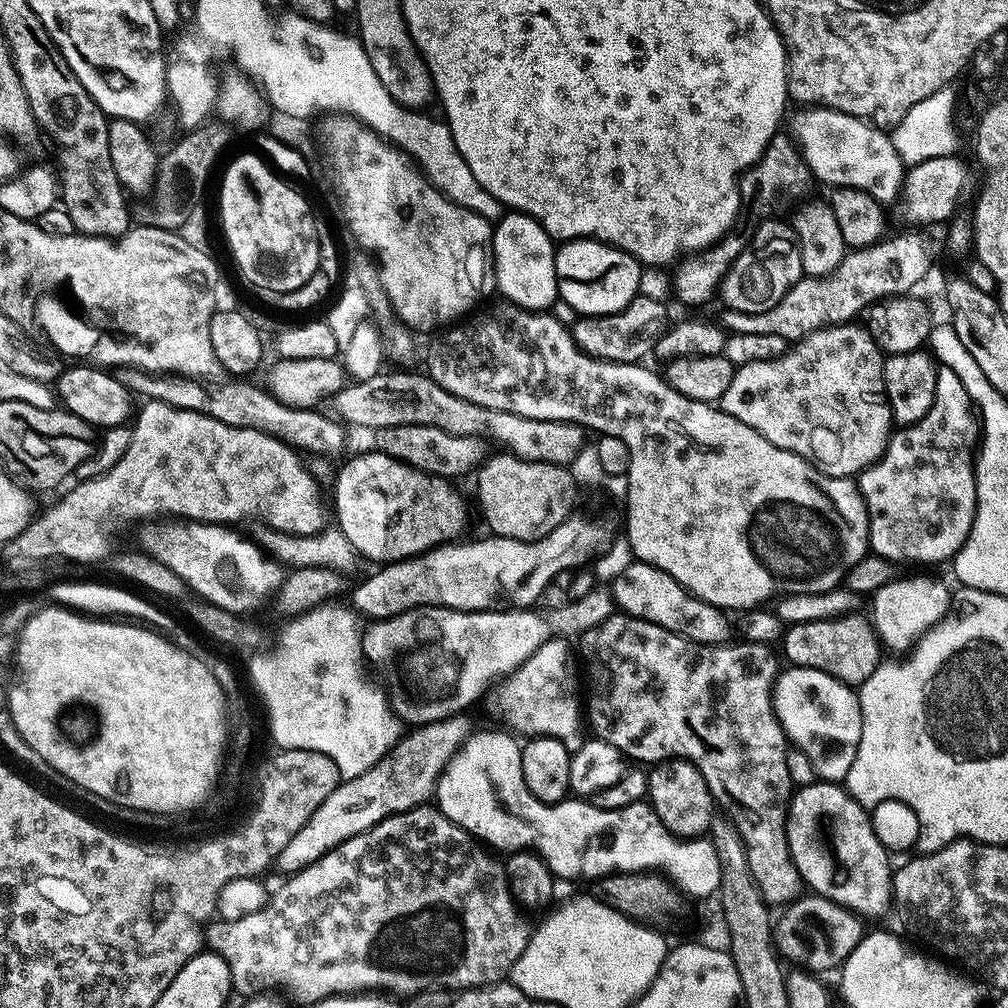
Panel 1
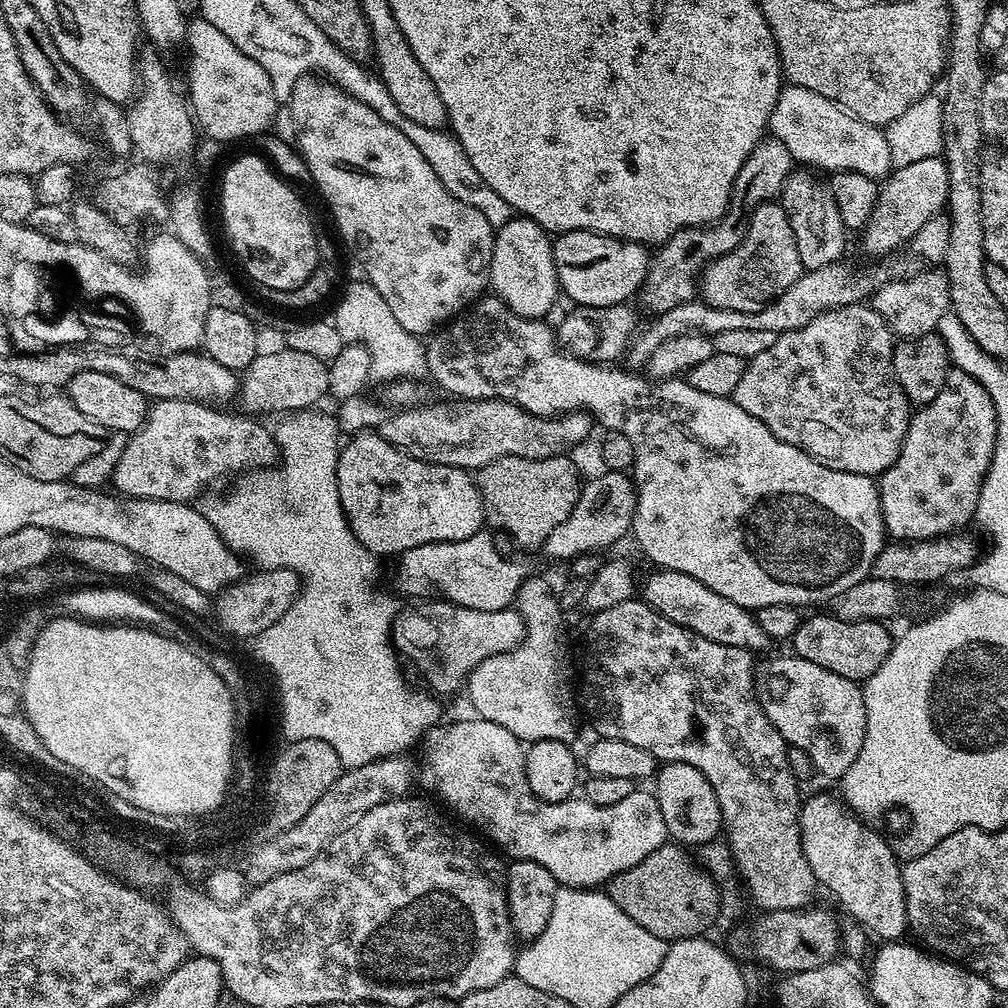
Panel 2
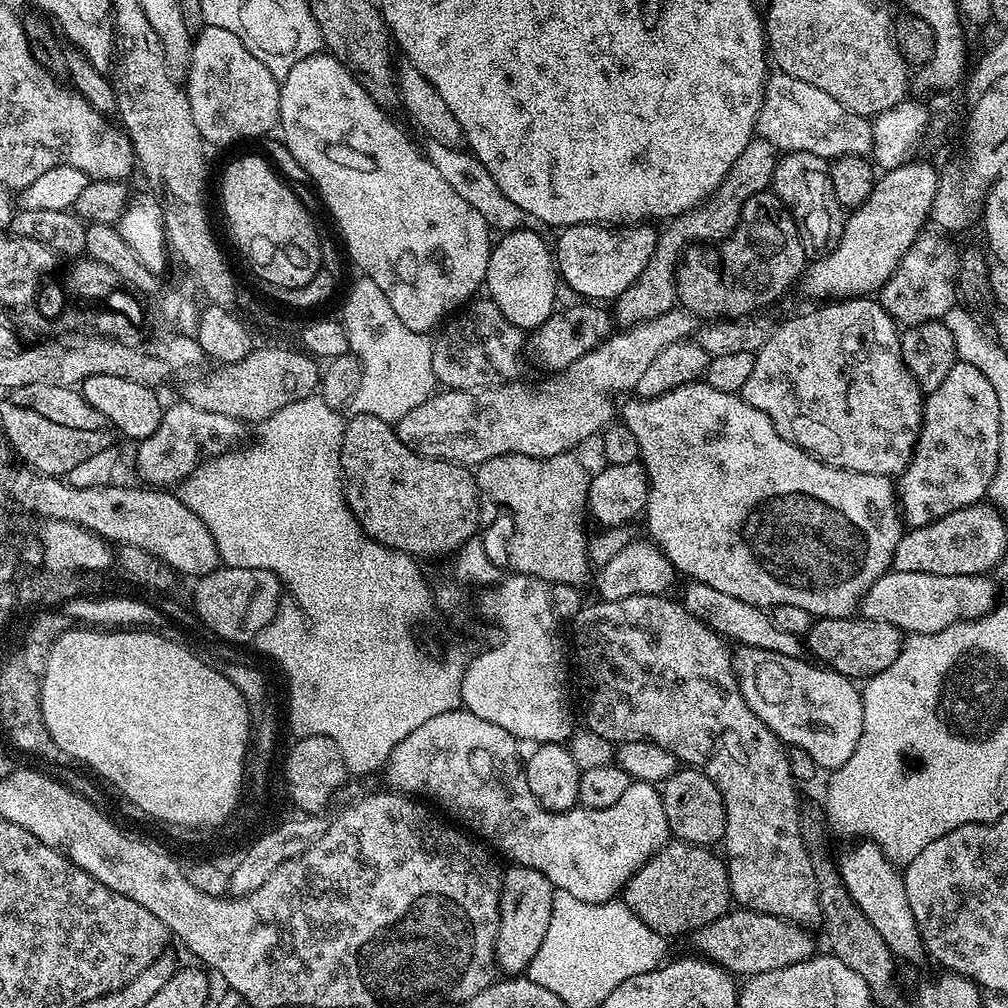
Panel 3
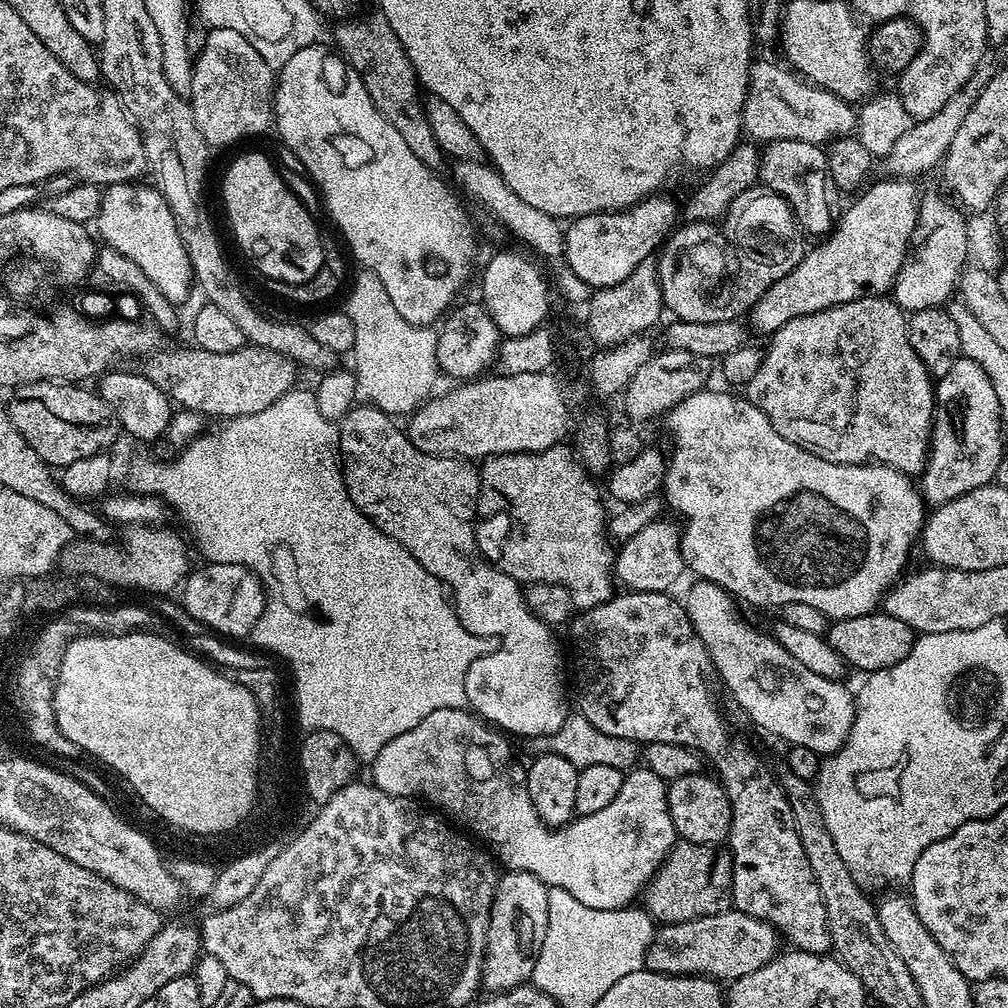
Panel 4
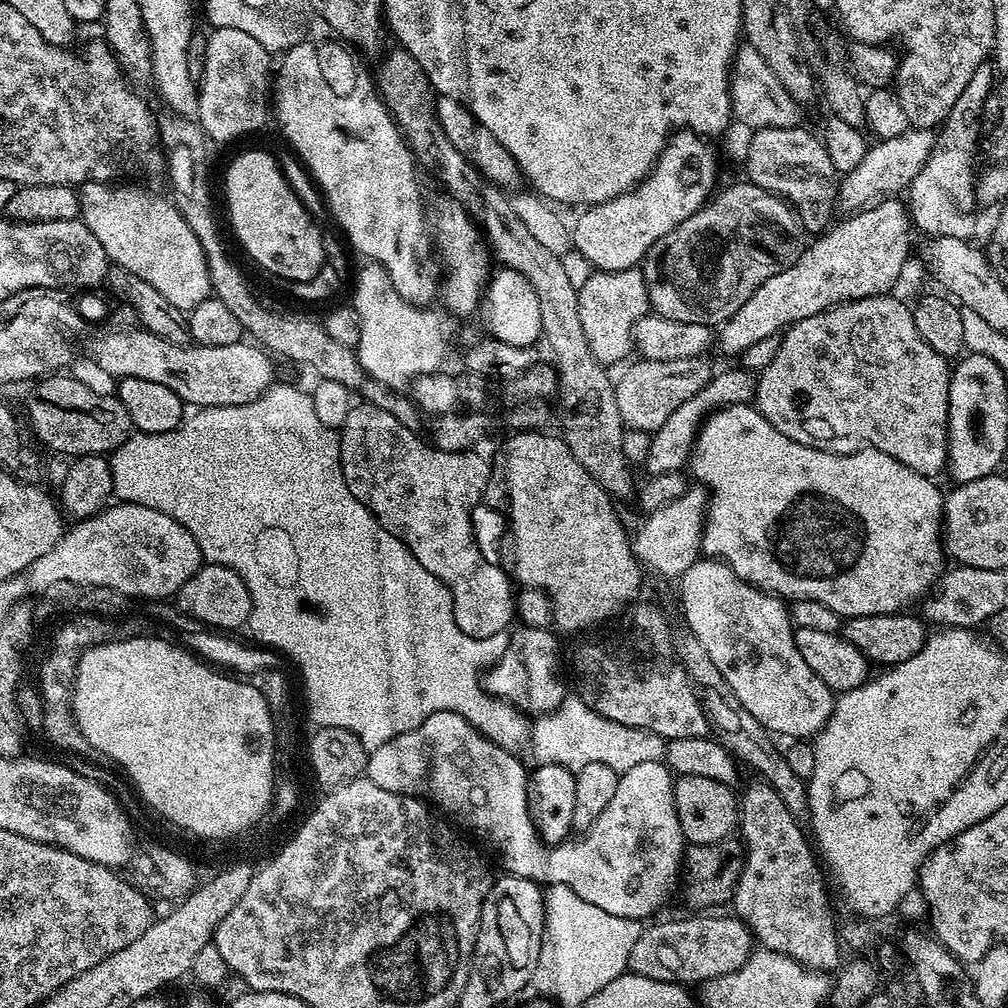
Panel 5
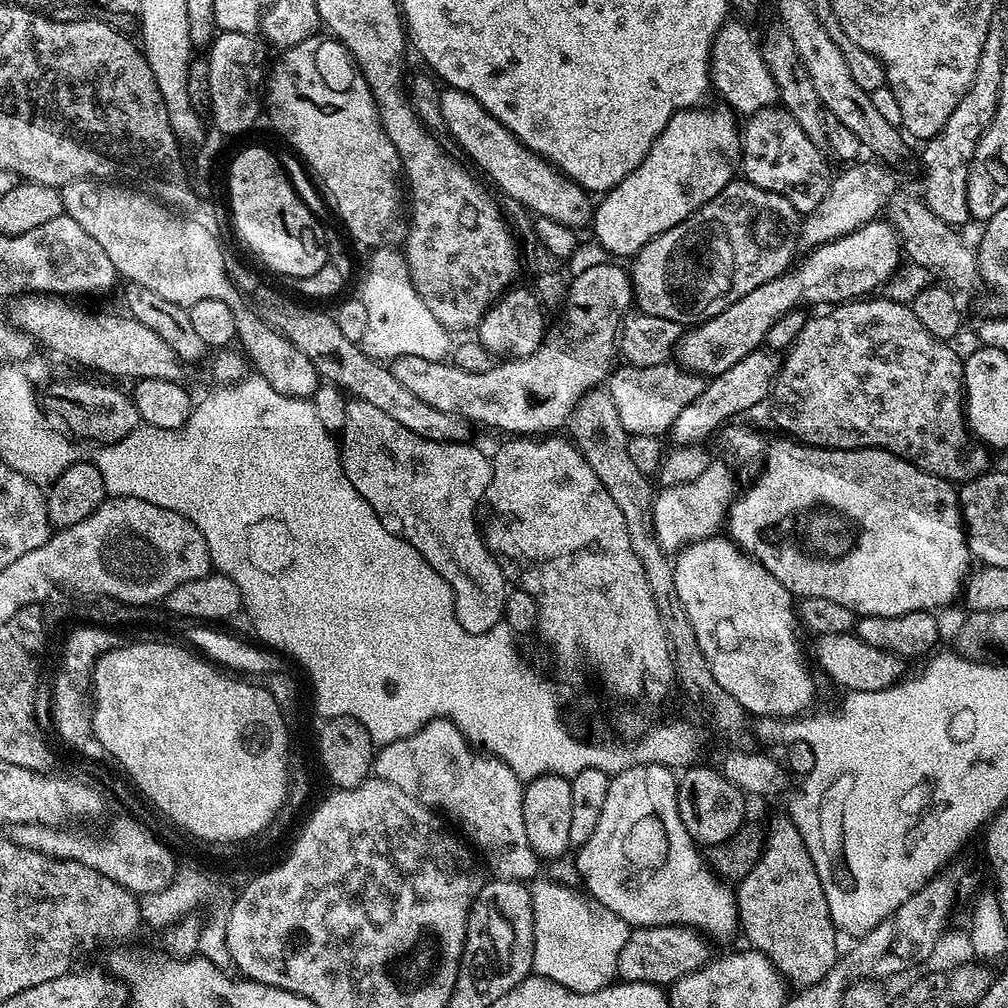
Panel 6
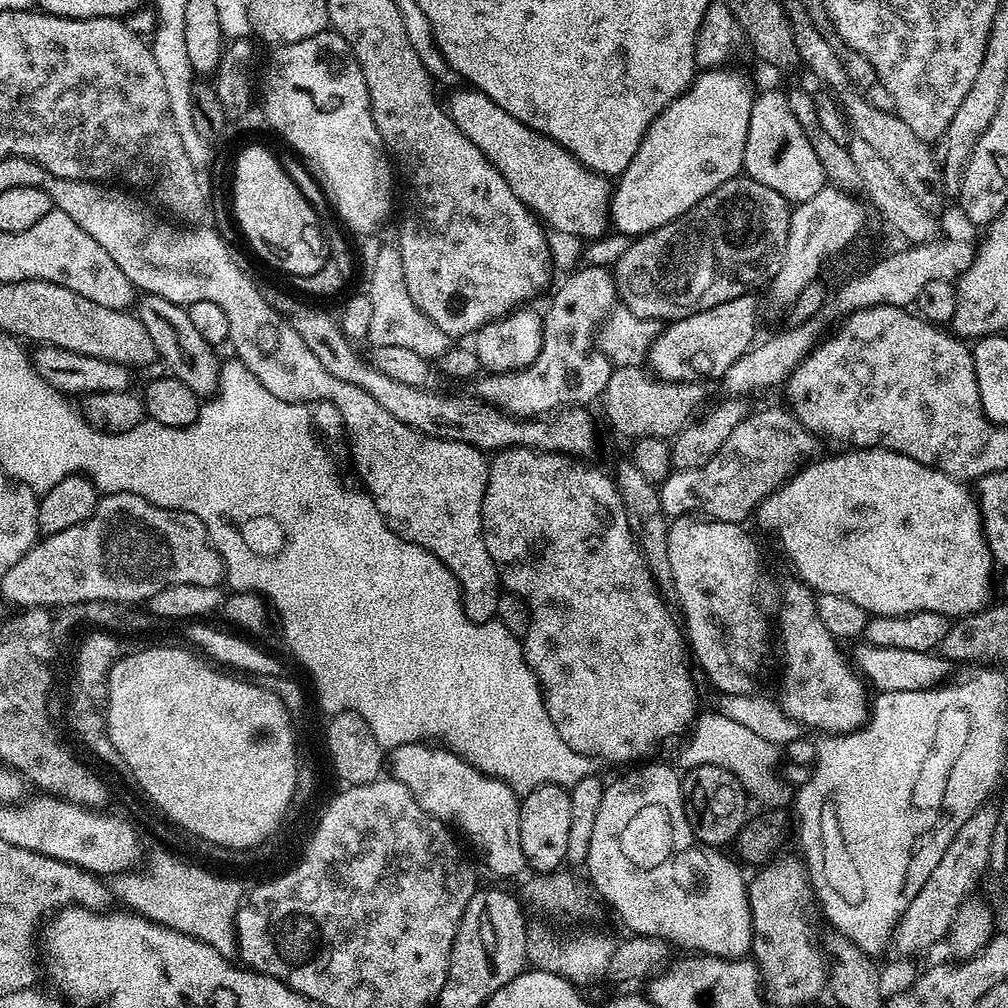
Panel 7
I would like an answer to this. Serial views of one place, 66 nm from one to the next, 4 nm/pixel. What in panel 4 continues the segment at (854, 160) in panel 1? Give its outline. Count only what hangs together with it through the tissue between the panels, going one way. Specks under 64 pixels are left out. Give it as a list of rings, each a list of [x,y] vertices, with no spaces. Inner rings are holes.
[[[760,60],[752,65],[749,94],[743,104],[743,131],[747,135],[749,133],[753,141],[764,144],[802,141],[822,146],[855,131],[856,112],[847,101],[786,70],[772,62]]]

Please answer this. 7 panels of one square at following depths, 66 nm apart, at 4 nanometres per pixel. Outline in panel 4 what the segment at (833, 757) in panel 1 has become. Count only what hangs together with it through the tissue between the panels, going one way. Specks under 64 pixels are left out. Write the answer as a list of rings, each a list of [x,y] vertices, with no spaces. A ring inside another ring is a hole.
[[[697,579],[696,585],[688,592],[688,597],[683,597],[684,609],[688,611],[690,622],[707,646],[712,659],[712,667],[715,675],[724,679],[730,695],[736,699],[736,704],[761,728],[780,740],[785,740],[785,745],[807,746],[814,750],[822,758],[827,758],[833,752],[837,752],[846,742],[850,734],[850,726],[854,722],[856,713],[856,701],[853,693],[848,693],[847,683],[822,678],[822,674],[813,674],[806,670],[802,662],[797,662],[790,650],[786,650],[776,640],[775,635],[759,632],[748,620],[740,617],[737,601],[722,586],[718,586],[709,580]]]

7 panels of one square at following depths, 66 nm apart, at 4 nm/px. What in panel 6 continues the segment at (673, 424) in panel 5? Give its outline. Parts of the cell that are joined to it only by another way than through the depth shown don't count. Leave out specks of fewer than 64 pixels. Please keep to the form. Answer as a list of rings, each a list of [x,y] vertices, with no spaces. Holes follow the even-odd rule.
[[[757,350],[734,362],[730,370],[711,377],[705,383],[702,394],[698,394],[698,398],[694,398],[694,402],[690,402],[690,406],[686,406],[678,418],[674,418],[670,433],[673,445],[699,445],[711,432],[719,433],[729,422],[735,421],[739,412],[748,412],[751,408],[758,407],[763,400],[765,403],[769,399],[772,381],[780,371],[781,363],[781,357],[777,353]]]

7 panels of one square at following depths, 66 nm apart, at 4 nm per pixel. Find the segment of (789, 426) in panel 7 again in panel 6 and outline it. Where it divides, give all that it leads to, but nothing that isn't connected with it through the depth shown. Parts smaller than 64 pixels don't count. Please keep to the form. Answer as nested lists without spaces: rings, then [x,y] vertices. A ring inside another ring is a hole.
[[[715,462],[709,463],[708,468],[692,482],[669,488],[661,487],[656,492],[652,515],[658,546],[662,546],[666,553],[676,554],[687,544],[717,535],[725,527],[728,510],[737,495],[735,474],[726,465]]]

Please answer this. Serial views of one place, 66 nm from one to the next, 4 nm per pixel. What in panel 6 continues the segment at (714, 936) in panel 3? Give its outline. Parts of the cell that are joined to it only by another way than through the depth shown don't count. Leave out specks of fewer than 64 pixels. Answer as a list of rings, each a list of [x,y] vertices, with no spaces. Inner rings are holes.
[[[663,924],[649,928],[632,928],[626,938],[626,946],[618,956],[617,977],[621,981],[642,982],[671,986],[686,974],[698,970],[710,959],[709,937],[683,924]]]

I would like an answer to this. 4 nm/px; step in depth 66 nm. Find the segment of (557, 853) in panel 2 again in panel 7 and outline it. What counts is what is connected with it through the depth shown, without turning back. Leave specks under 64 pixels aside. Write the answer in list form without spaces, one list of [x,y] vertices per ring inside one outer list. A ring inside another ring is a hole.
[[[432,742],[396,745],[390,752],[390,772],[395,780],[406,786],[406,790],[410,790],[410,794],[414,794],[422,810],[426,810],[443,824],[449,826],[457,824],[461,832],[459,835],[461,837],[464,835],[476,847],[477,854],[484,859],[485,866],[494,875],[516,876],[520,871],[525,871],[526,865],[520,841],[520,800],[509,784],[493,776],[485,776],[451,748],[437,746]],[[652,763],[633,767],[628,770],[633,772],[605,787],[602,807],[594,822],[594,838],[590,838],[587,879],[595,895],[599,899],[601,896],[620,915],[629,933],[653,936],[705,956],[721,956],[727,960],[747,957],[752,947],[752,919],[748,885],[746,876],[740,873],[741,865],[732,856],[733,861],[723,856],[719,847],[697,840],[686,818],[680,789],[682,780],[677,769]]]

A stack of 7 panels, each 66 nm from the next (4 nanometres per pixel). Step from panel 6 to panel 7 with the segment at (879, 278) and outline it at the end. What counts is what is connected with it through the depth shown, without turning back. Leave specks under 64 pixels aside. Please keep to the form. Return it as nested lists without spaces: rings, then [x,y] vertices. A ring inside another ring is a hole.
[[[755,295],[739,296],[730,302],[722,302],[722,306],[714,306],[705,312],[690,314],[685,320],[673,320],[661,331],[660,336],[652,343],[650,353],[651,371],[661,380],[673,380],[674,382],[709,382],[719,381],[742,358],[742,354],[753,347],[756,336],[756,323],[760,320],[760,304]]]

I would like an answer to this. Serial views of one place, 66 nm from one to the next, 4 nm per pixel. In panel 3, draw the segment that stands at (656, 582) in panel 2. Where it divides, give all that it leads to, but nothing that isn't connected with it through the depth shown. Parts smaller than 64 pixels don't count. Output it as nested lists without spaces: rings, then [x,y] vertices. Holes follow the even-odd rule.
[[[688,582],[685,585],[683,608],[709,628],[713,628],[718,635],[729,641],[737,640],[735,642],[737,645],[746,648],[774,650],[774,654],[786,654],[790,658],[801,658],[805,655],[805,641],[799,636],[774,626],[771,615],[765,609],[754,606],[750,602],[742,602],[738,598],[730,598],[730,594],[722,594],[722,590],[714,590],[714,586],[695,582]]]

